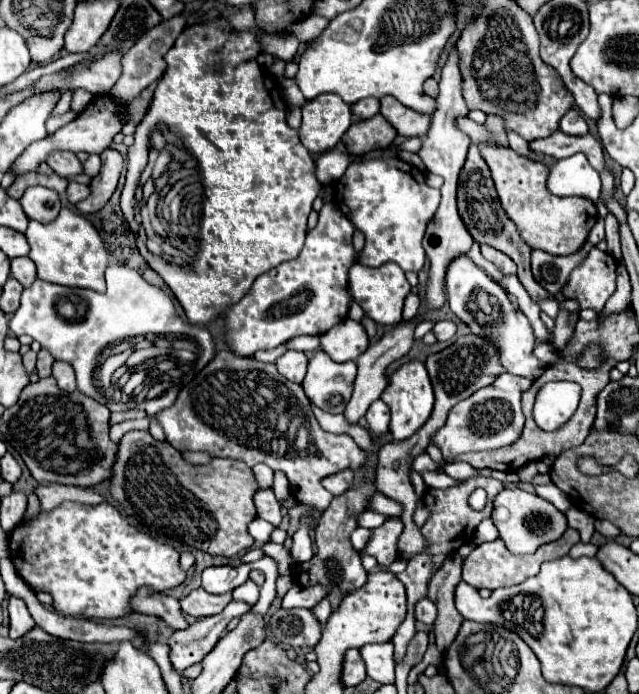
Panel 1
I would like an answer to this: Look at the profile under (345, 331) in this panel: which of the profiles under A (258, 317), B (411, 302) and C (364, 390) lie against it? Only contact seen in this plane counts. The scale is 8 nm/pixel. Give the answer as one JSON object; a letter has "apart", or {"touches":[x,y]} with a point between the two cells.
{"A":{"touches":[333,326]},"B":"apart","C":{"touches":[363,352]}}

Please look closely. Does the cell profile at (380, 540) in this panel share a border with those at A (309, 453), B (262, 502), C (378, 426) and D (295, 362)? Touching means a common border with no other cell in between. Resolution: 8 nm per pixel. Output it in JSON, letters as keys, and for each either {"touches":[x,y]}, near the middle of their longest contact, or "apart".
{"A":"apart","B":"apart","C":"apart","D":"apart"}

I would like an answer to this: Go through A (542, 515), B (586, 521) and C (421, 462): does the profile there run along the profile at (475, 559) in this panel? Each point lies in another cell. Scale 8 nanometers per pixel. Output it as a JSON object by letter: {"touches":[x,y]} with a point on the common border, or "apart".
{"A":{"touches":[536,549]},"B":{"touches":[577,530]},"C":"apart"}

